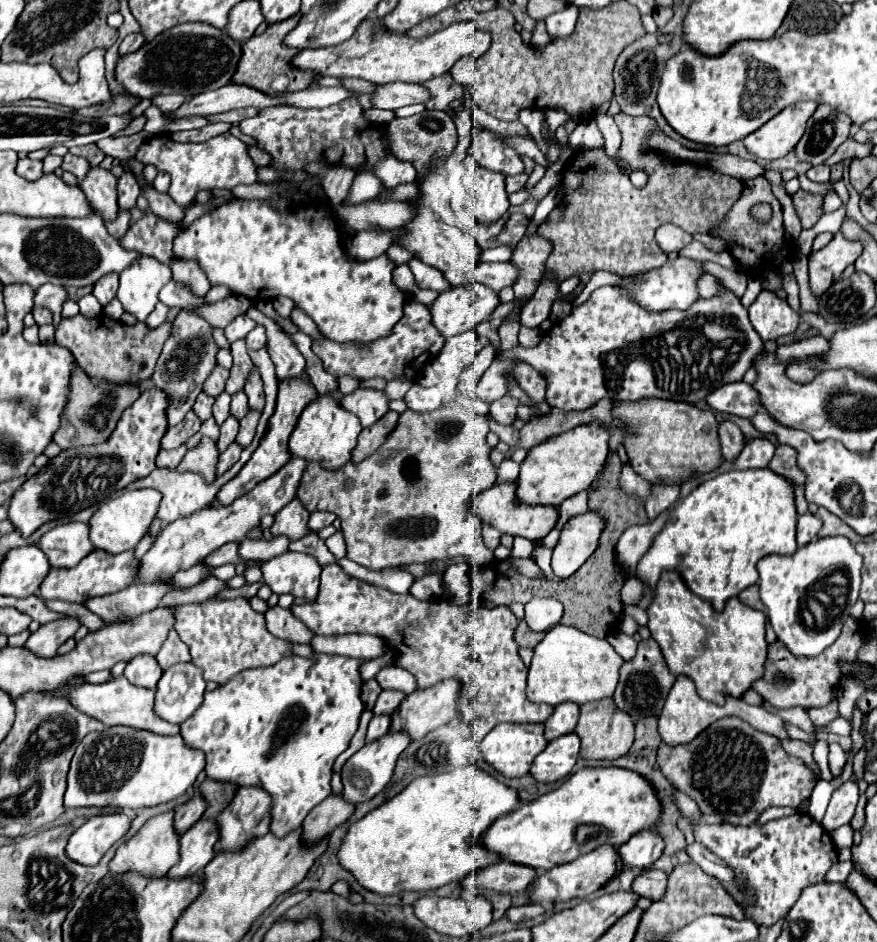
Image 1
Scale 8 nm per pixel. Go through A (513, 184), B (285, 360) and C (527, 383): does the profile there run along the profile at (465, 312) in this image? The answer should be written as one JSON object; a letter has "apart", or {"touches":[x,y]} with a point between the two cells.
{"A":"apart","B":"apart","C":"apart"}

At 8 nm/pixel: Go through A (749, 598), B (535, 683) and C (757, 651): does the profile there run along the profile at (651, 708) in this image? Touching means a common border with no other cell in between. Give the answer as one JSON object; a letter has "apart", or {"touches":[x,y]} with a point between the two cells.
{"A":"apart","B":{"touches":[618,678]},"C":{"touches":[663,656]}}

